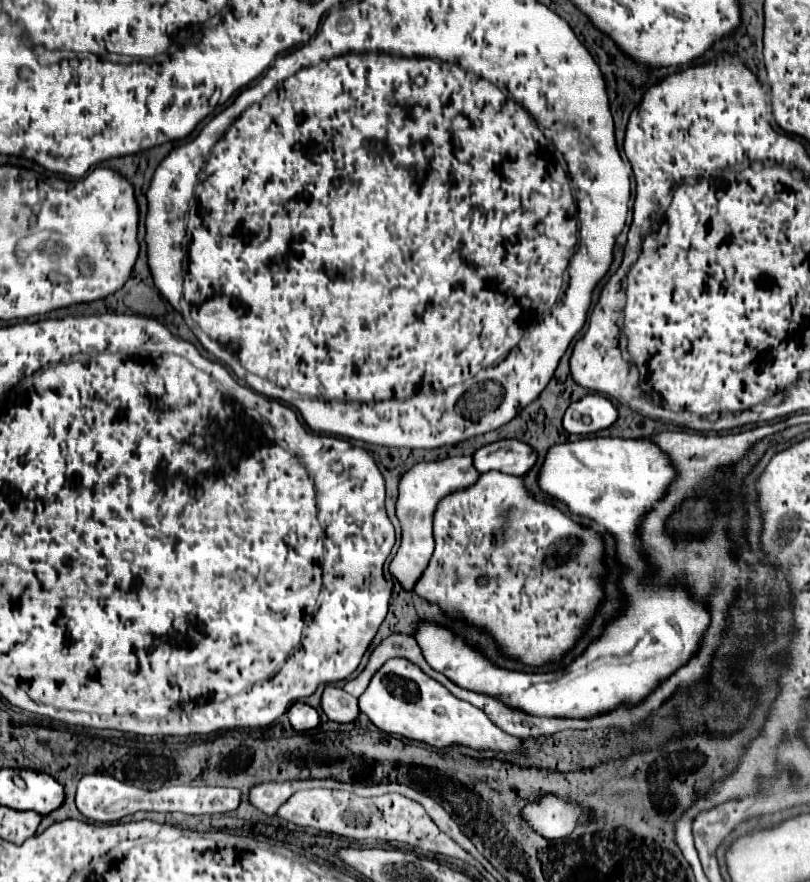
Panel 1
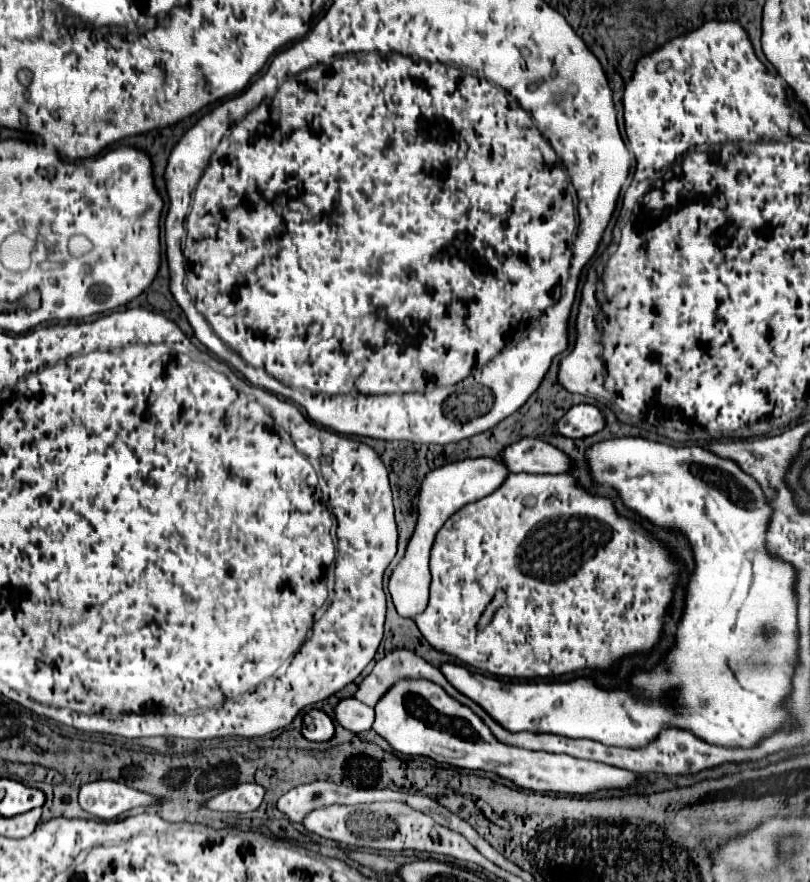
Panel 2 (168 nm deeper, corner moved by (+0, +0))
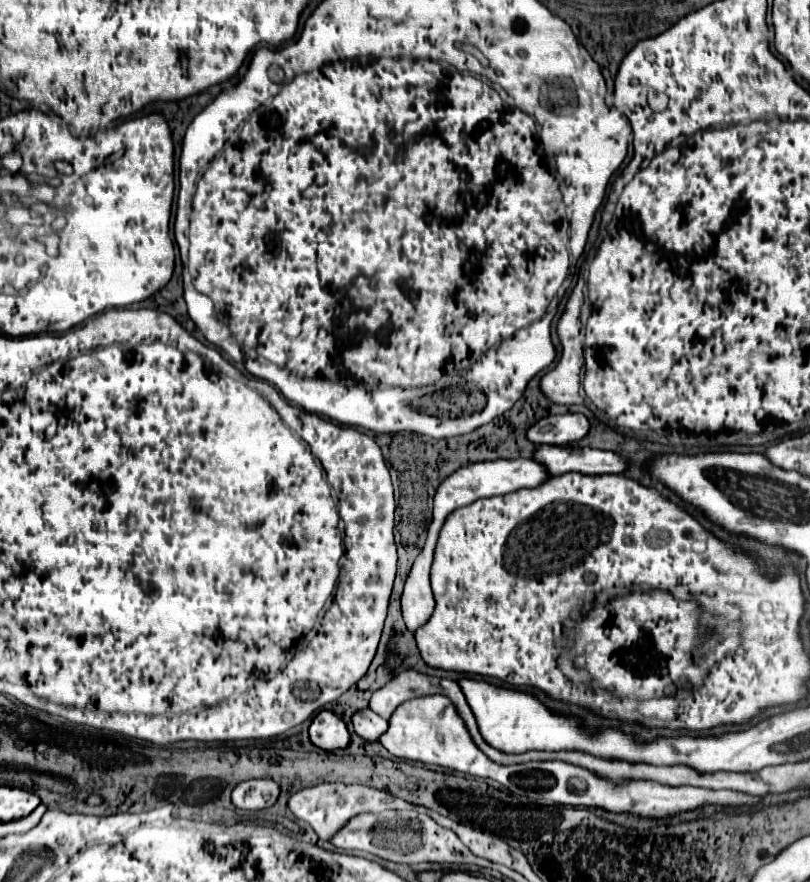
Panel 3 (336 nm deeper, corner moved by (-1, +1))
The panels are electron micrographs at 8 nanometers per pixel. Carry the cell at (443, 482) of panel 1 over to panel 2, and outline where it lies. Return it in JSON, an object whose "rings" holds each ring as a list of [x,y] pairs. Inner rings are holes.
{"rings":[[[467,458],[461,462],[451,462],[441,468],[435,468],[433,472],[429,472],[423,478],[421,490],[419,490],[419,518],[417,518],[413,538],[407,546],[405,558],[397,564],[397,568],[393,570],[393,574],[389,578],[389,592],[391,592],[393,604],[399,612],[399,616],[415,618],[417,614],[421,614],[427,608],[429,582],[431,582],[429,552],[431,552],[435,534],[445,524],[445,520],[451,514],[455,514],[459,508],[463,508],[465,504],[477,502],[477,500],[489,496],[491,492],[495,492],[505,482],[507,476],[509,476],[507,466],[497,458]]]}

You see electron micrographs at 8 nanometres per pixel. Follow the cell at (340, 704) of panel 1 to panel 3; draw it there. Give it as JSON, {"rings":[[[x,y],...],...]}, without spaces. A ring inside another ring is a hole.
{"rings":[[[360,709],[352,715],[352,727],[354,731],[366,739],[366,741],[378,741],[378,737],[386,731],[388,721],[382,719],[380,715],[376,715],[372,709]]]}

